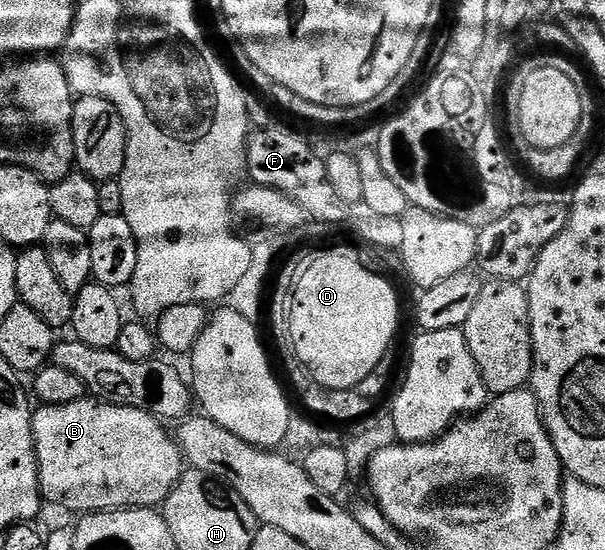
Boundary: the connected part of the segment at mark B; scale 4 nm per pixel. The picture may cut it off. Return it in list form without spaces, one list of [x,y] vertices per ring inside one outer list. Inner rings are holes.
[[[87,398],[68,402],[68,406],[48,406],[47,404],[35,407],[30,421],[34,431],[34,453],[38,459],[38,489],[42,491],[42,499],[47,505],[55,504],[58,508],[67,508],[77,514],[92,512],[108,512],[123,508],[152,508],[157,509],[166,503],[168,494],[178,484],[184,471],[184,457],[178,448],[178,441],[173,435],[166,433],[167,425],[159,417],[139,408],[124,408],[121,404],[108,404],[97,398]]]

